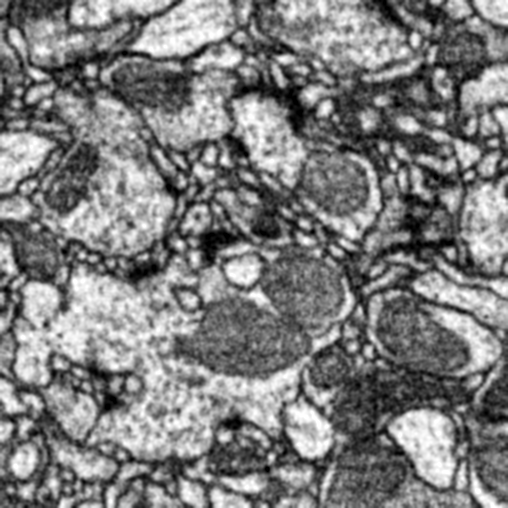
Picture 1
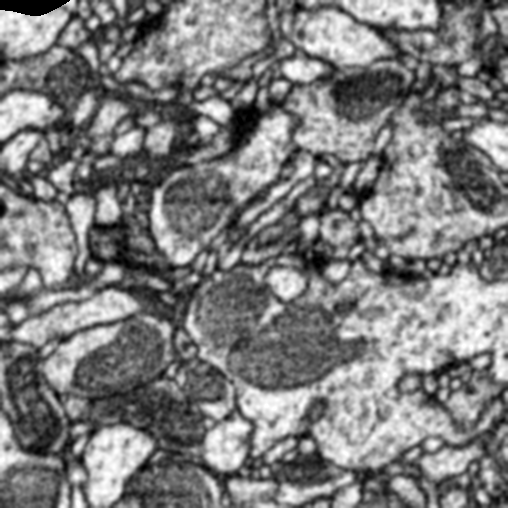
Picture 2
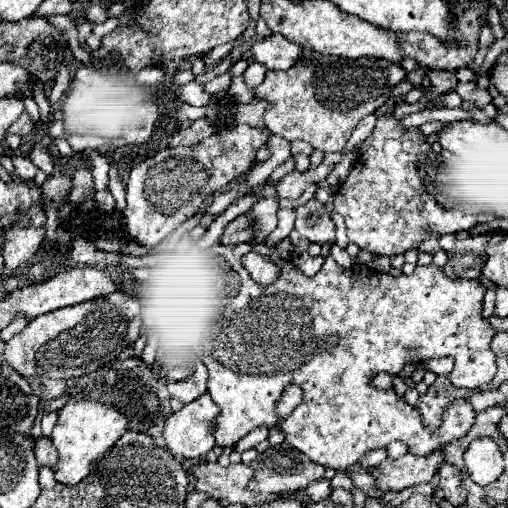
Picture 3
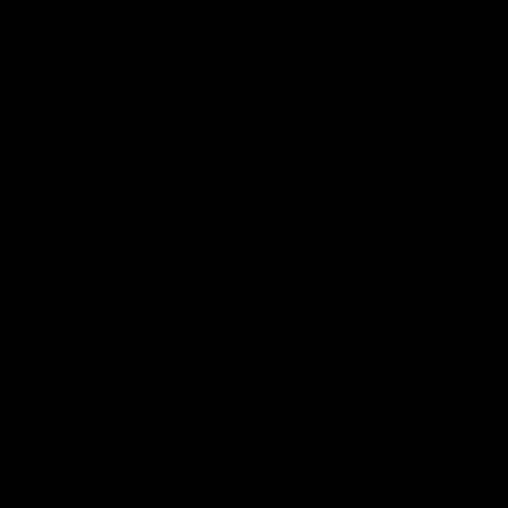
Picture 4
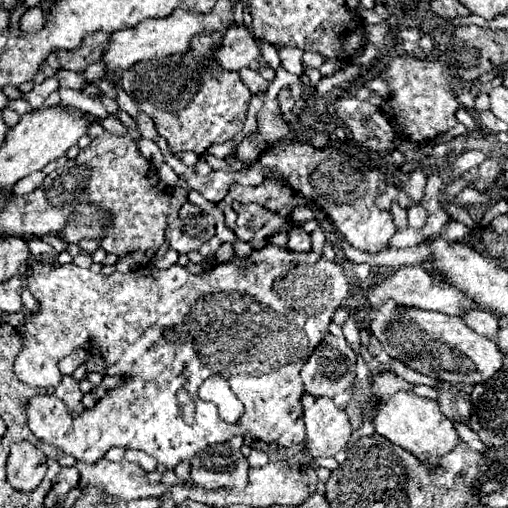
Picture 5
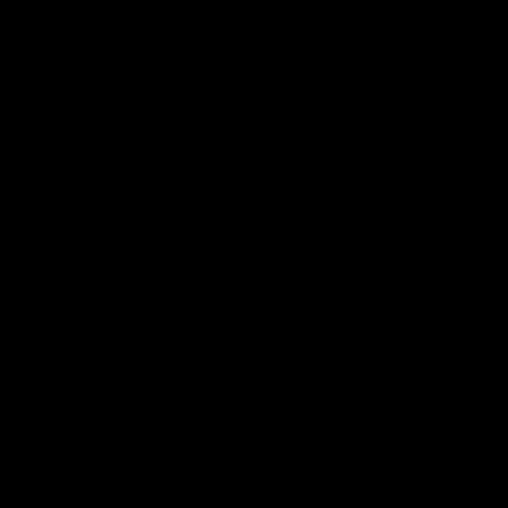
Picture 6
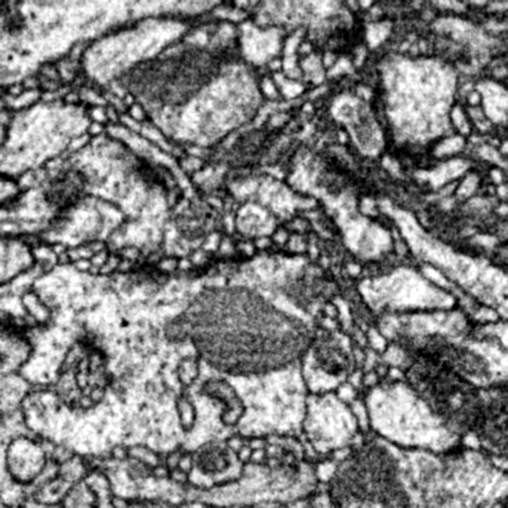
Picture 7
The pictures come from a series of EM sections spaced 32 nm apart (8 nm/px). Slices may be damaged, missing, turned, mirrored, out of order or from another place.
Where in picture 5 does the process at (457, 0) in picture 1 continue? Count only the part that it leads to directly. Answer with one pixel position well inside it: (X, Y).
(447, 7)

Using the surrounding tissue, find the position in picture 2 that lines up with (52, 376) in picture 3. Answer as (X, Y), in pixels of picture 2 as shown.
(86, 396)

